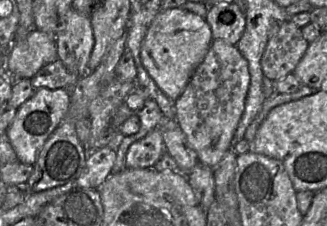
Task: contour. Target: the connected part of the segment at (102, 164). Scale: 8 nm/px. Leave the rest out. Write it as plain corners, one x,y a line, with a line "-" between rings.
106,146
89,152
80,175
74,180
75,186
99,189
110,176
115,160
115,146

